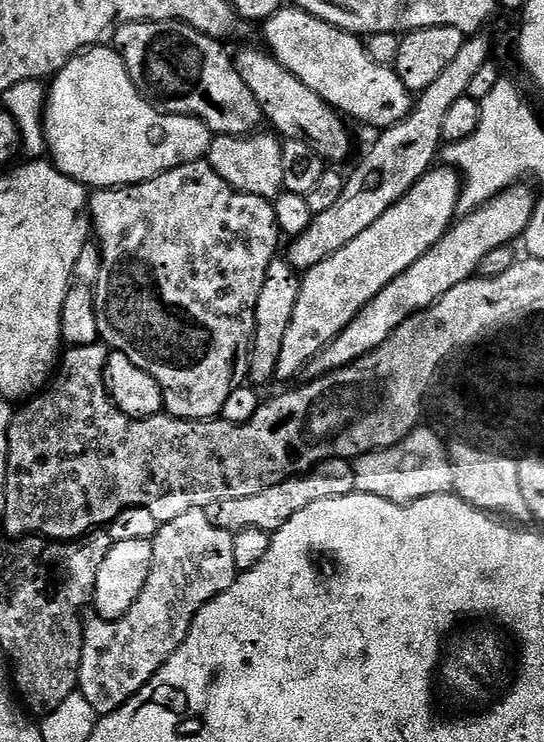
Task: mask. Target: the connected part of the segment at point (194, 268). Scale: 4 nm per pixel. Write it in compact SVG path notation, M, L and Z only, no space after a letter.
M202 159L195 160L189 164L183 164L174 170L166 170L162 174L158 174L154 178L150 178L141 184L129 184L123 188L102 188L93 191L90 196L90 224L94 229L94 236L99 243L100 253L102 254L100 277L96 280L96 297L94 298L100 340L103 341L111 351L126 354L126 358L130 358L130 362L134 362L134 366L138 366L138 370L146 370L146 374L150 374L150 378L154 378L154 382L158 382L158 386L162 390L162 398L164 399L164 412L167 413L167 415L176 416L180 420L211 420L219 417L226 406L226 398L230 398L230 394L234 394L234 390L245 387L246 381L248 380L248 362L252 351L252 335L256 329L258 296L262 291L263 282L266 280L267 268L270 266L272 260L277 259L279 252L276 251L280 248L280 240L282 241L282 233L278 226L278 218L276 217L273 201L263 200L260 196L234 190L230 186L230 182L226 182L214 171L207 159Z

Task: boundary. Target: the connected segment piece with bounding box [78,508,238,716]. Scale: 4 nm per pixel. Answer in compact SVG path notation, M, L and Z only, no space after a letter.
M203 508L186 510L170 522L159 525L152 537L152 565L150 578L142 586L142 594L130 606L121 620L101 620L92 618L84 624L82 638L82 662L80 663L80 683L78 690L94 706L100 716L109 716L127 700L134 698L162 670L162 666L182 646L194 618L202 606L210 603L218 594L230 590L236 580L238 569L234 560L234 535L222 530L206 518Z

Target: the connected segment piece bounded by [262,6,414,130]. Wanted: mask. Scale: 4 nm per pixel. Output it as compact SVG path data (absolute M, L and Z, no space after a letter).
M295 6L280 7L278 14L263 21L262 28L264 40L268 43L266 48L272 59L286 66L286 70L290 70L290 74L294 74L298 82L306 82L310 90L317 92L330 107L349 121L361 120L362 123L376 128L375 130L383 130L402 122L412 113L413 93L409 92L402 78L398 78L395 67L379 64L374 58L370 58L365 41L354 33L330 26L330 22L322 22L322 18L314 18L309 12L303 12Z

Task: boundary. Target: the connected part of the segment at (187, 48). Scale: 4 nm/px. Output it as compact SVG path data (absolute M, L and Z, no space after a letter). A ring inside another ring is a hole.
M134 22L123 24L116 31L114 47L124 59L126 70L137 88L155 102L169 116L193 116L207 126L213 134L221 136L247 136L255 133L262 124L262 113L250 86L242 82L231 55L224 53L225 45L211 40L206 34L194 30L189 24L162 22Z

